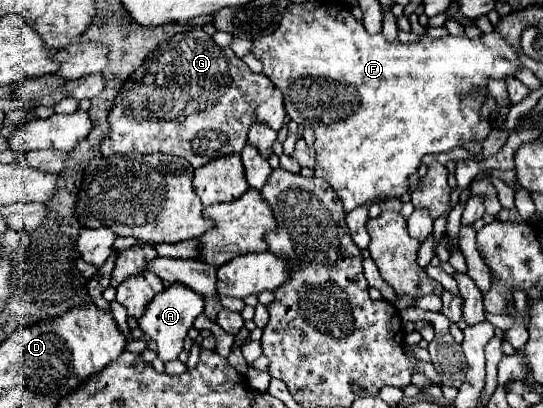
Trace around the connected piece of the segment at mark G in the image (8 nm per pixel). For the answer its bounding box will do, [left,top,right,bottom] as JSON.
[101,27,285,167]

